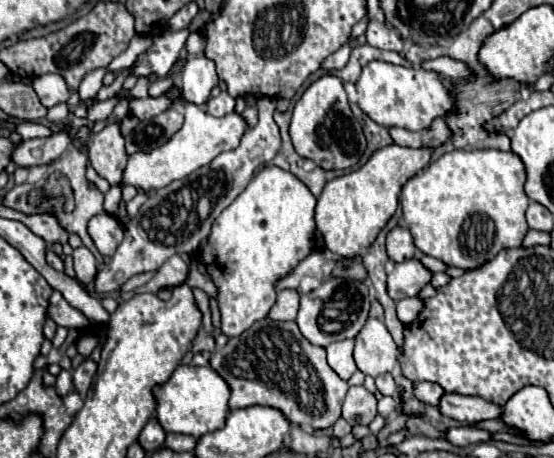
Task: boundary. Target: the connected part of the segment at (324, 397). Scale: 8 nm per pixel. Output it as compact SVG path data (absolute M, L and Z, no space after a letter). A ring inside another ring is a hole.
M271 318L259 320L243 334L229 338L229 342L221 350L211 354L211 368L215 372L219 372L219 376L225 378L225 382L231 388L231 398L229 398L231 410L247 408L253 404L273 406L273 408L279 408L293 424L301 424L301 426L309 424L313 428L333 426L337 422L337 418L341 416L341 404L343 404L343 398L345 398L345 392L349 390L349 386L363 382L363 374L359 370L355 372L355 374L359 374L359 376L355 376L355 380L351 378L349 382L345 382L345 380L337 378L337 374L329 368L329 364L325 360L325 350L319 346L313 346L299 332L299 326L295 322L275 322Z

